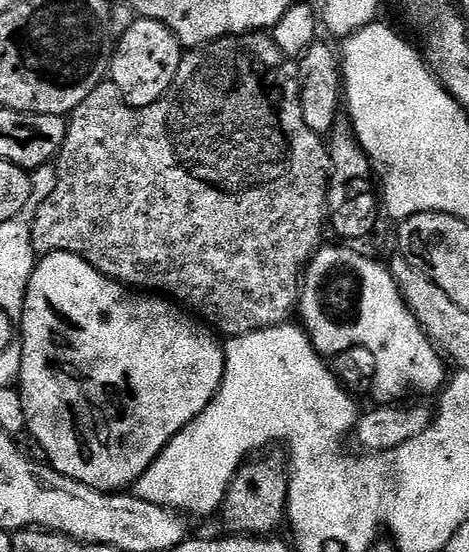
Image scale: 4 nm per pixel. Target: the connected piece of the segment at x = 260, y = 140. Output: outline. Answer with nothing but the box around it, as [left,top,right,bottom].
[33,31,332,339]

